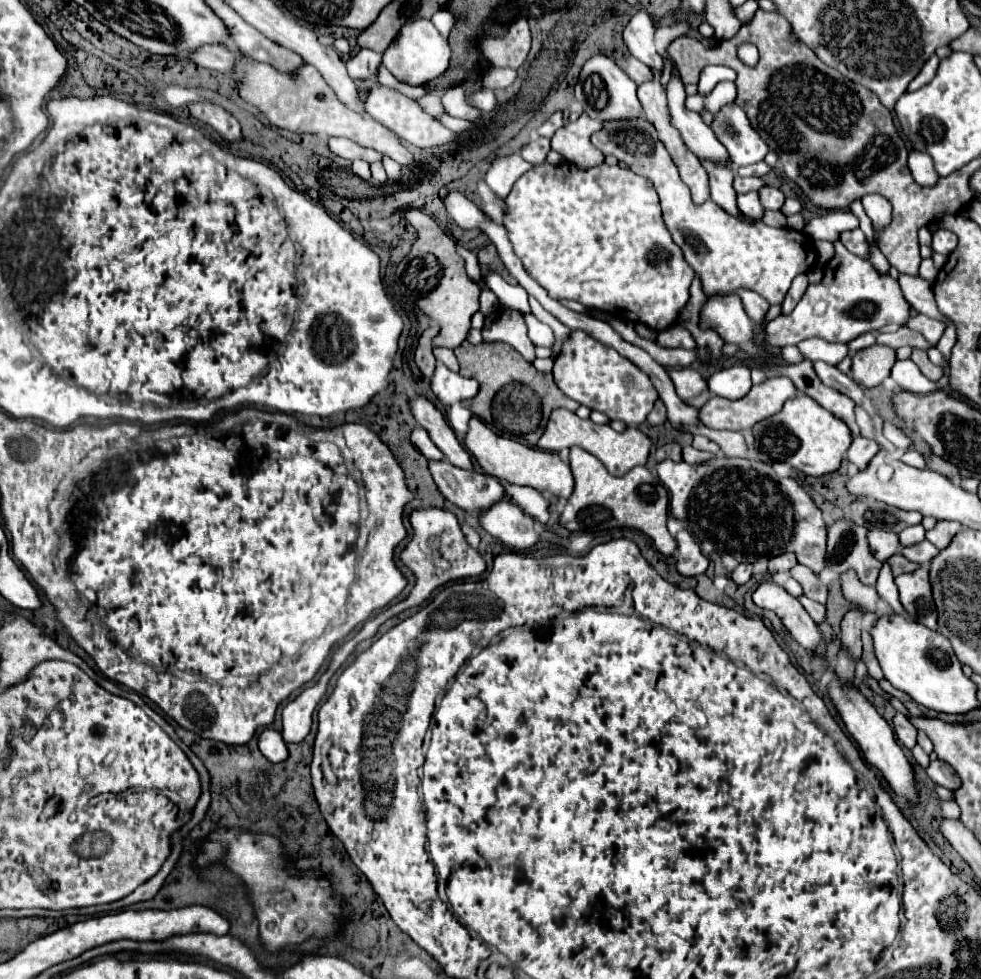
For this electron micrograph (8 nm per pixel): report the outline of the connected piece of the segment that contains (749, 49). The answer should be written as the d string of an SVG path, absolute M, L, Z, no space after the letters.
M741 43L741 45L737 45L737 57L739 57L739 61L741 61L743 65L755 67L759 55L757 55L755 45L751 45L751 43Z

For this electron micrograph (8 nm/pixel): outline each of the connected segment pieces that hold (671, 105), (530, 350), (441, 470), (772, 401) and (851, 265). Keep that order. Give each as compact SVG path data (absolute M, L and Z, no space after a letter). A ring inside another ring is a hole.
M673 69L667 83L667 111L671 117L671 125L679 131L687 149L693 151L699 159L729 161L727 151L723 149L723 145L719 145L715 133L711 133L711 129L703 123L701 115L685 107L685 97L685 85L679 73Z
M497 311L487 317L483 327L483 341L505 341L513 345L527 361L535 359L535 345L527 337L527 325L519 311Z
M429 461L429 471L443 497L463 511L477 513L503 499L501 483L487 473L459 469L449 461Z
M771 377L761 385L753 385L751 391L737 401L731 399L723 399L723 397L711 397L701 409L699 409L699 417L701 421L709 427L709 425L719 425L719 427L711 427L711 429L729 429L729 431L743 431L743 429L751 429L755 423L779 413L779 409L783 407L785 401L789 401L791 397L795 397L797 389L791 383L789 377Z
M835 241L835 257L823 267L823 279L819 283L809 283L801 301L789 315L779 315L767 323L767 339L765 345L785 347L797 345L805 339L819 337L825 341L847 343L867 331L879 331L887 323L907 325L917 333L921 333L931 345L937 345L945 325L937 319L929 319L927 315L909 317L909 303L903 299L899 283L889 275L879 275L873 265L861 257L849 253L841 241ZM825 307L825 309L815 309Z

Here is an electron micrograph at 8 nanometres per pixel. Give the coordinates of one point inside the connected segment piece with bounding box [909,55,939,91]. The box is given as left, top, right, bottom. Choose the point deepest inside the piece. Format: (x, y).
(927, 73)

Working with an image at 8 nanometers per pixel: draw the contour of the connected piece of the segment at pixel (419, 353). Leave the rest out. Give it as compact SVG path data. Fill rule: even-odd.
M437 325L425 329L421 333L419 343L417 343L417 349L415 349L415 363L417 363L417 367L421 369L421 373L425 377L429 377L433 373L433 367L435 367L435 359L433 359L433 353L431 353L431 349L433 349L431 339L437 335L437 329L439 329Z

